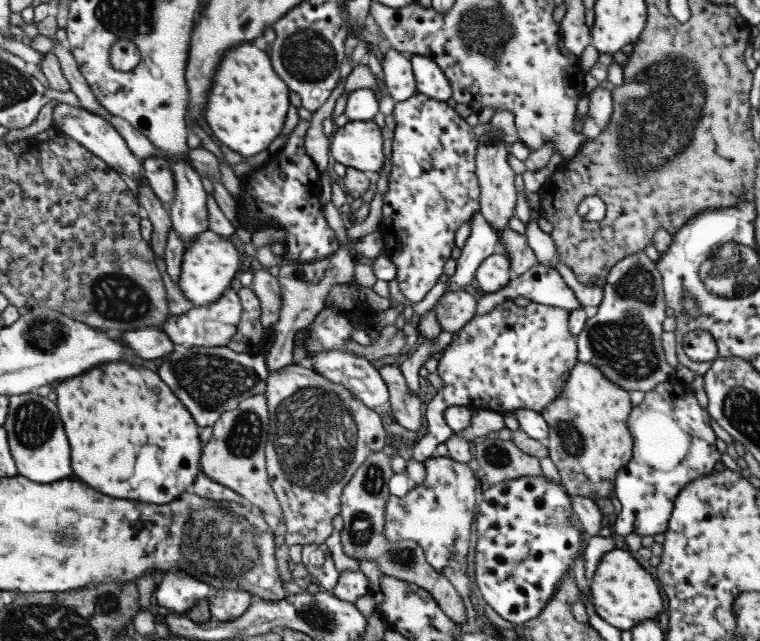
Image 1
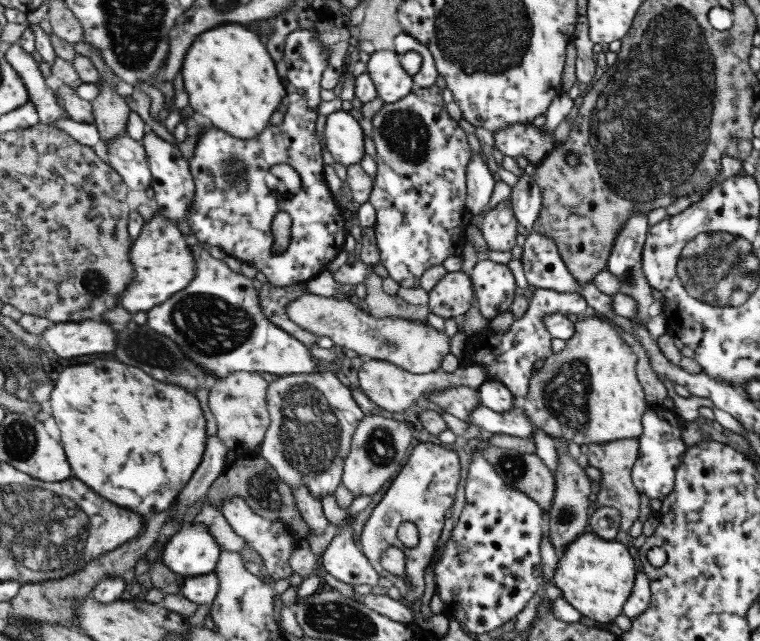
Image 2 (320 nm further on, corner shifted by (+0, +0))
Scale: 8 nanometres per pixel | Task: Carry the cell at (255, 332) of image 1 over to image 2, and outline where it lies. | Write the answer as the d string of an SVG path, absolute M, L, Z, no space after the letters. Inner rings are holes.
M305 282L289 286L273 286L272 284L264 283L257 290L259 306L265 318L271 324L282 329L283 332L287 332L289 336L295 337L295 340L298 340L301 344L305 344L307 348L310 348L316 342L316 336L292 323L286 313L287 305L292 300L307 293L308 288Z

